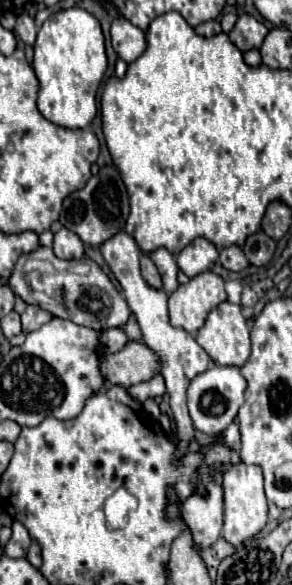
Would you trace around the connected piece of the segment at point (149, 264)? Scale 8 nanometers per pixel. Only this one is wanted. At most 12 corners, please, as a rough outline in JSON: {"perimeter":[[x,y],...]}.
{"perimeter":[[148,254],[140,256],[144,280],[154,288],[162,286],[160,274]]}

